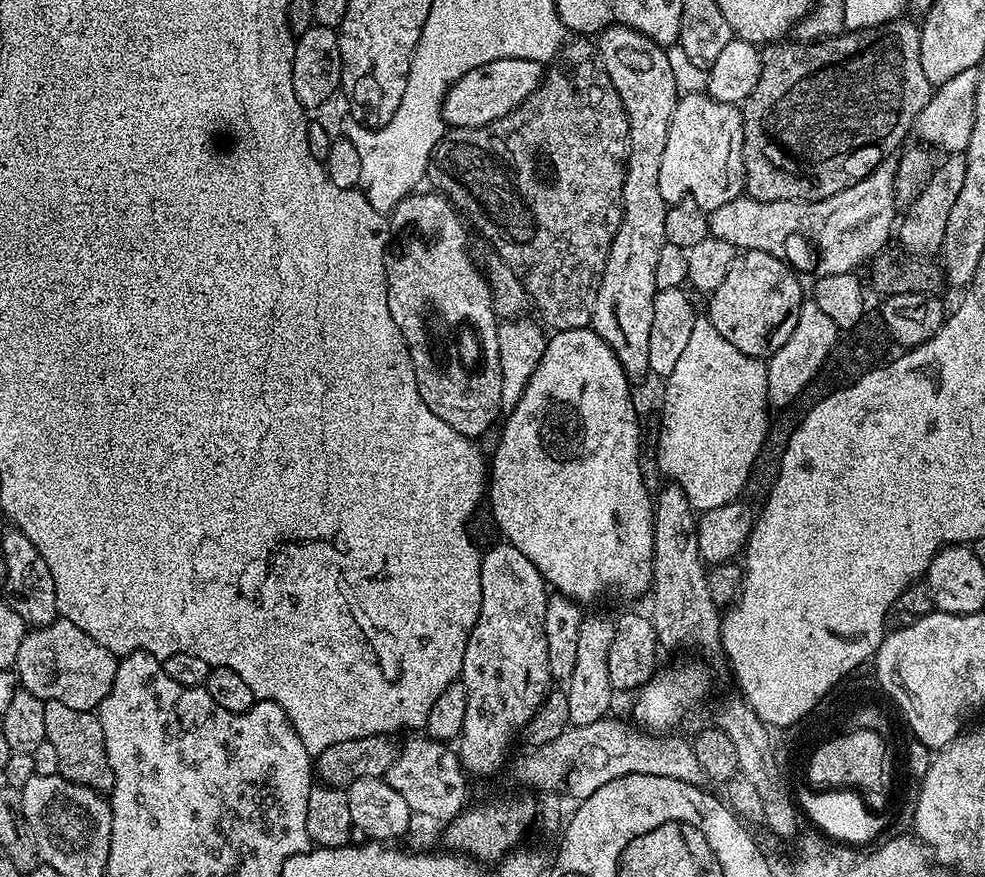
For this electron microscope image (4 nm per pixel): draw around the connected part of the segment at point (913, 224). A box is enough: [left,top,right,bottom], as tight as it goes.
[898,152,966,258]

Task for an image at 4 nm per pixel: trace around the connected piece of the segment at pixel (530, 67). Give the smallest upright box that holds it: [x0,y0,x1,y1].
[444,58,545,129]

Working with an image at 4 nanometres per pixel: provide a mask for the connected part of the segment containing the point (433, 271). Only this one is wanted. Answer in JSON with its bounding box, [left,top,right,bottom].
[384,190,502,438]

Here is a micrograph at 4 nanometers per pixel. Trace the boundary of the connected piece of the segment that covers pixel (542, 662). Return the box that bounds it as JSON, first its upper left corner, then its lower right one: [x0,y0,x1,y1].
[458,542,553,776]

